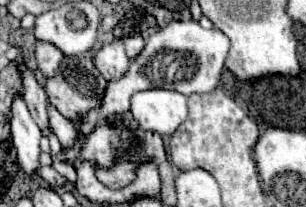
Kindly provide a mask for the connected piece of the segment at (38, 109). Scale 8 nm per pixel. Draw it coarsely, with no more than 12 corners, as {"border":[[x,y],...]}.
{"border":[[22,65],[24,91],[32,119],[42,135],[50,135],[48,97],[34,73]]}

